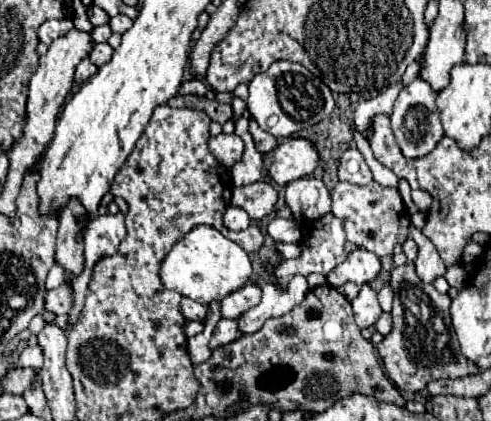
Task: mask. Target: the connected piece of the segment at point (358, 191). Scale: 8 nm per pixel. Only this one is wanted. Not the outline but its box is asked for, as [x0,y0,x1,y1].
[332,181,410,257]

